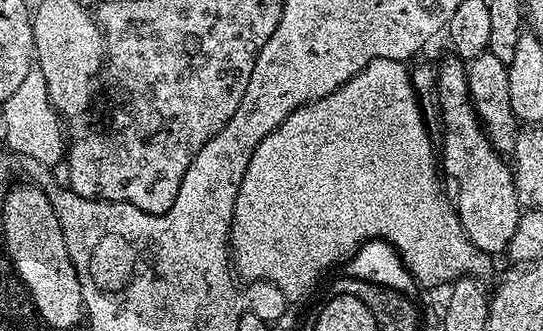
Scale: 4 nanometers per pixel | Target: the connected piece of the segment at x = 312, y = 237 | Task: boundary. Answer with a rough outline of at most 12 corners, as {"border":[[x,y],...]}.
{"border":[[404,60],[257,145],[234,270],[285,296],[386,240],[427,289],[489,274]]}

